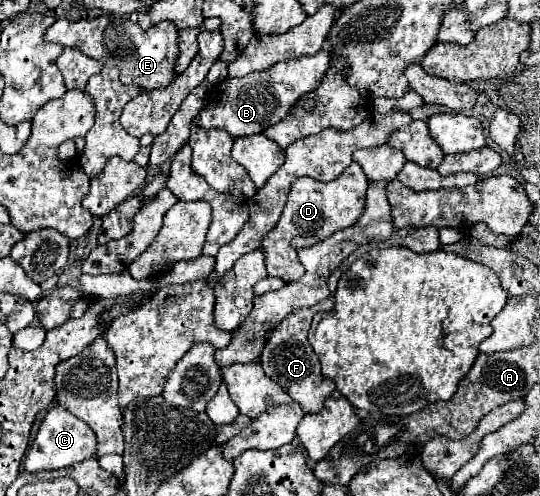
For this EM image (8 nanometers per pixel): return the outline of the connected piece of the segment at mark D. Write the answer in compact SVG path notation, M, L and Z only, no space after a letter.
M354 162L332 182L318 182L310 176L298 178L288 194L288 200L278 224L262 240L262 246L266 250L268 274L278 276L286 282L298 280L304 268L302 268L302 262L298 260L298 250L290 244L290 240L296 236L314 236L324 240L338 230L354 226L364 212L366 190L368 190L368 178L362 172L362 168Z

